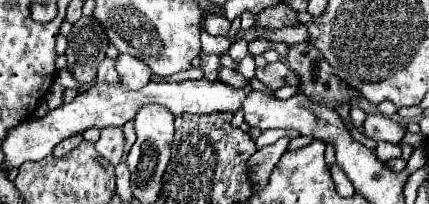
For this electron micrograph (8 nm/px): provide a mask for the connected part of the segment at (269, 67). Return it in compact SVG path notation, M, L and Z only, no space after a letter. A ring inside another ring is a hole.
M282 60L274 64L266 64L264 68L258 68L256 78L270 90L278 90L282 86L298 86L296 74Z

